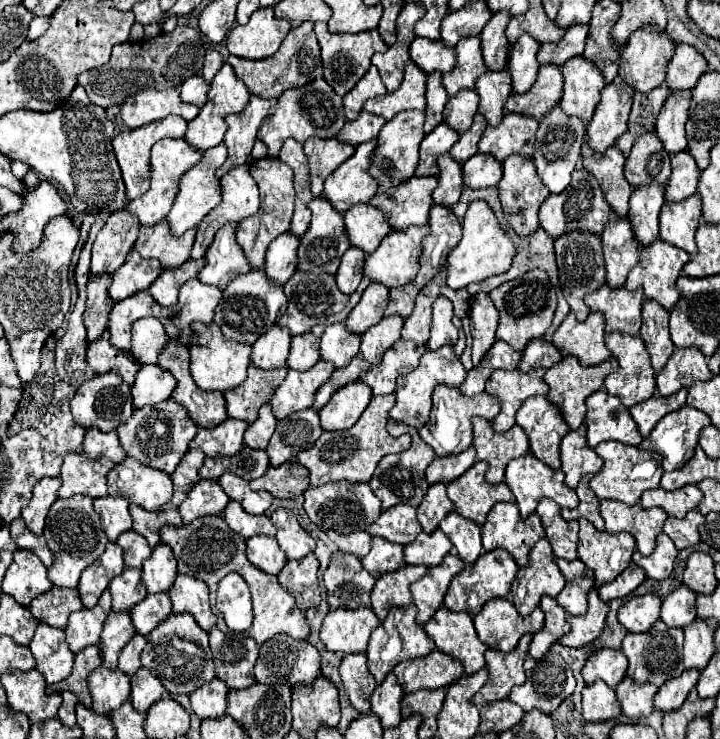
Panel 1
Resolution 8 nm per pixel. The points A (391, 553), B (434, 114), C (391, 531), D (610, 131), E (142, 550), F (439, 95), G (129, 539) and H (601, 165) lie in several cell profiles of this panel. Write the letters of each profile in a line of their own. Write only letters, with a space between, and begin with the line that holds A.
A
B F
C
D
E G
H

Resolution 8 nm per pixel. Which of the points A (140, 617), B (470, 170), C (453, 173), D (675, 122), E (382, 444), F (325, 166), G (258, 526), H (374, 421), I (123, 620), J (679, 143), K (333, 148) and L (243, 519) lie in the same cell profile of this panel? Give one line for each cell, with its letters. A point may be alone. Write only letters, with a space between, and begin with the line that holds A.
A
B
C
D J
E H
F K
G L
I

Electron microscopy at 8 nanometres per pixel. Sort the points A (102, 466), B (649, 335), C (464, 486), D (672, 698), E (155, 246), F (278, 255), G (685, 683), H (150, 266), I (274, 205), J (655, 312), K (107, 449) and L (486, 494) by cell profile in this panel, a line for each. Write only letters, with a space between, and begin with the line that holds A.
A
B J
C L
D G
E
F
H
I
K

